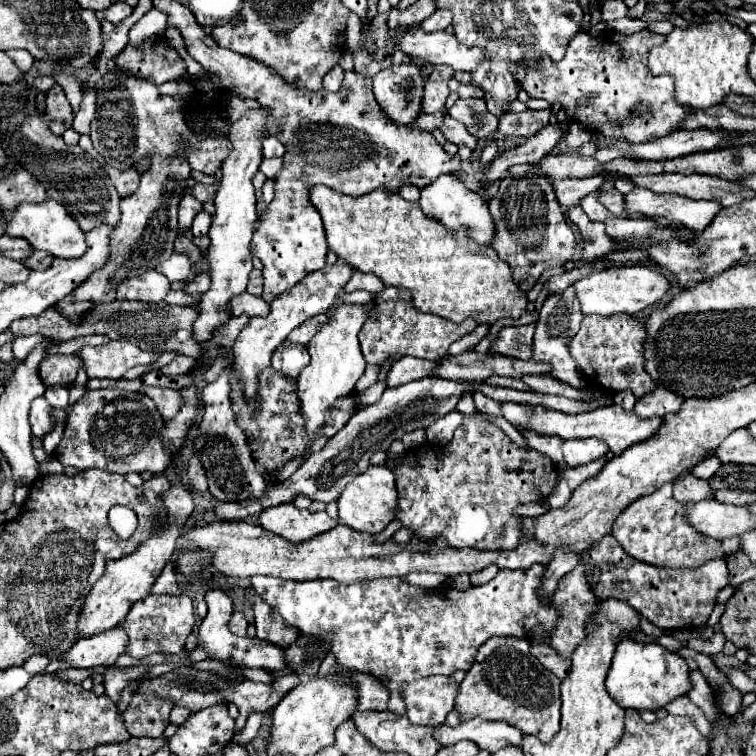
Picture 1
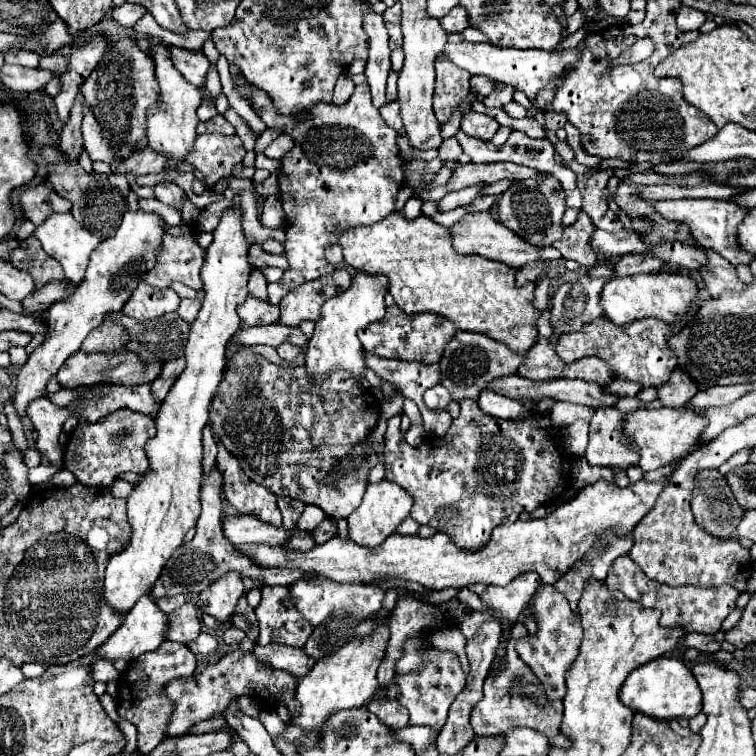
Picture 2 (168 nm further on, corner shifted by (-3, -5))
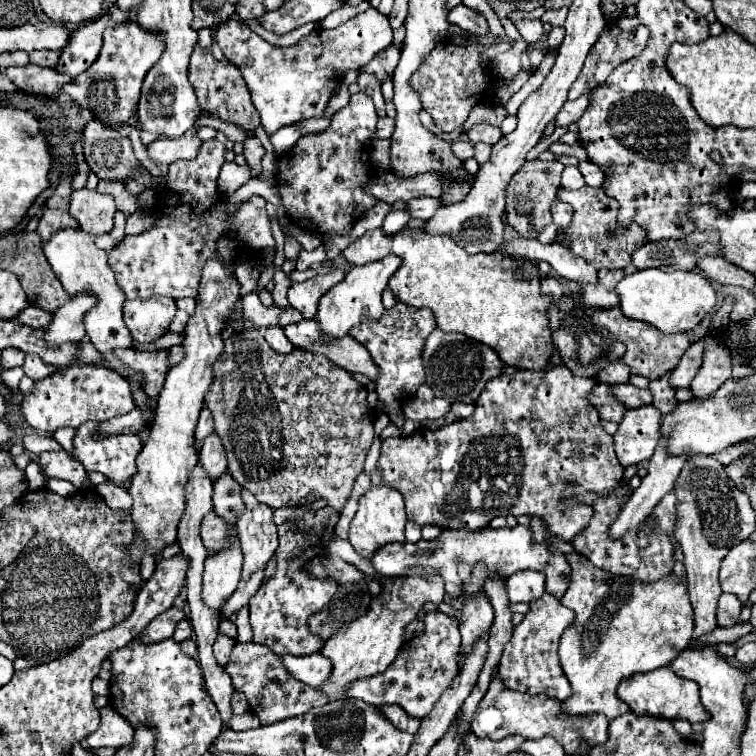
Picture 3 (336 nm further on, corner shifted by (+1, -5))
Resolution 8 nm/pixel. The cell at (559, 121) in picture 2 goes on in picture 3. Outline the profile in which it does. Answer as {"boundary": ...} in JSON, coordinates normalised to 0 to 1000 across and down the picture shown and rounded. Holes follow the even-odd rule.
{"boundary":[[[771,124],[769,130],[763,132],[750,132],[742,143],[742,148],[734,153],[734,167],[753,167],[758,161],[763,161],[769,156],[769,151],[774,148],[779,132],[776,132],[776,124]]]}

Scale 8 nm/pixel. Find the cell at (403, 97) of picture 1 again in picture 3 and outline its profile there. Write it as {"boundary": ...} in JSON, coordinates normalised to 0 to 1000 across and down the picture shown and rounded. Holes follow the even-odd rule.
{"boundary":[[[512,153],[501,156],[499,175],[496,175],[496,177],[499,177],[499,183],[517,183],[520,172],[522,172],[522,159],[520,159],[520,156],[512,156]]]}

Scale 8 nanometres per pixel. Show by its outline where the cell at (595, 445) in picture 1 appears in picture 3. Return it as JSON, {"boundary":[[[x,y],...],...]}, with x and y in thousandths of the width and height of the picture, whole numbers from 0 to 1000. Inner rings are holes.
{"boundary":[[[861,534],[827,545],[811,577],[811,593],[824,619],[861,606],[872,585],[872,561],[874,545]]]}

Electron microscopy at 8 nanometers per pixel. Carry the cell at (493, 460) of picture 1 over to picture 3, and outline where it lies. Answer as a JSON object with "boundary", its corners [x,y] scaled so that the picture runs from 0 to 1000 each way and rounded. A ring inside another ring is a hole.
{"boundary":[[[747,484],[657,497],[642,508],[623,553],[597,558],[581,569],[562,566],[562,571],[554,569],[544,577],[509,579],[499,619],[491,624],[491,638],[528,648],[536,659],[538,685],[554,696],[573,693],[586,701],[631,701],[644,698],[657,683],[713,680],[731,696],[734,709],[758,717],[784,685],[784,672],[766,667],[745,675],[742,661],[774,648],[808,648],[824,632],[824,619],[816,614],[811,598],[811,579],[795,566],[790,542],[779,540],[779,529],[774,529],[784,508],[787,503],[758,497]]]}

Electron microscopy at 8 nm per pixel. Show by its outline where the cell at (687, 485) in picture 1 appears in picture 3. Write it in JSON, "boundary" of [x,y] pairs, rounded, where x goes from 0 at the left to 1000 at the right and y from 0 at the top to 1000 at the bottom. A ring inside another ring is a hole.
{"boundary":[[[917,603],[914,611],[909,611],[893,638],[893,651],[896,651],[896,696],[893,696],[893,712],[903,725],[906,735],[906,751],[909,751],[909,780],[911,780],[911,794],[919,807],[919,839],[917,844],[925,844],[935,836],[946,833],[946,804],[948,794],[954,788],[954,775],[948,767],[951,759],[951,746],[956,735],[978,717],[988,714],[991,706],[999,701],[999,680],[991,667],[991,659],[985,651],[975,648],[972,643],[972,661],[970,661],[970,638],[959,630],[956,616],[938,606],[938,603]]]}

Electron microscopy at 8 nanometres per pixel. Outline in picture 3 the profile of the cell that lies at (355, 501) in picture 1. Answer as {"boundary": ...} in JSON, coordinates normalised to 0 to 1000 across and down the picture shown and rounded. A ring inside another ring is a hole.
{"boundary":[[[491,643],[478,659],[475,659],[475,675],[470,685],[464,688],[462,698],[462,717],[472,728],[475,735],[488,738],[499,725],[504,725],[512,717],[530,717],[536,714],[536,667],[533,656],[522,646],[509,646],[509,643]]]}

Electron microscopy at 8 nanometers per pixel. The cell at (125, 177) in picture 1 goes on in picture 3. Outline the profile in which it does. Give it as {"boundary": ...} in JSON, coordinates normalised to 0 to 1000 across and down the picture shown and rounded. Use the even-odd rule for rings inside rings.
{"boundary":[[[255,167],[237,185],[213,183],[213,185],[200,188],[194,193],[194,204],[208,217],[226,217],[231,212],[258,209],[263,193],[266,193],[266,184],[262,180],[262,169]]]}

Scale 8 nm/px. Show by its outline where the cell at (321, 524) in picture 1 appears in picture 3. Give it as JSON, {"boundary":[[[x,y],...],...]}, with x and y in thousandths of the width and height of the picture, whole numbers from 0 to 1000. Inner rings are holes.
{"boundary":[[[276,677],[266,690],[266,712],[274,728],[300,725],[306,720],[306,704],[308,704],[308,693],[292,688],[292,683],[287,683],[284,677]]]}

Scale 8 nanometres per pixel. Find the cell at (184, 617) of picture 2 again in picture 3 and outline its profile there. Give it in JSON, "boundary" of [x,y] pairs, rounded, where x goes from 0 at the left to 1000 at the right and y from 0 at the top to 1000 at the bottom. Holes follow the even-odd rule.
{"boundary":[[[245,817],[245,820],[239,820],[237,825],[234,825],[234,833],[231,833],[231,839],[229,839],[229,847],[231,849],[242,849],[242,847],[247,847],[247,844],[253,844],[253,825],[250,825],[250,817]]]}

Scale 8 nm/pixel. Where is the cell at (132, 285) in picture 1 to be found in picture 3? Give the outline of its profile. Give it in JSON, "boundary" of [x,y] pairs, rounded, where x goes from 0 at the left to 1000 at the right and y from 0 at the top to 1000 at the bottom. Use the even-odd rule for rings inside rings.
{"boundary":[[[200,392],[194,397],[168,397],[163,405],[163,423],[181,452],[205,452],[216,444],[231,418],[234,405],[229,394]]]}

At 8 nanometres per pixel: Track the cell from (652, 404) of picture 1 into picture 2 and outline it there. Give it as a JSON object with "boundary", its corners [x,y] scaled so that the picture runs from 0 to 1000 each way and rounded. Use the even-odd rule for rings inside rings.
{"boundary":[[[896,487],[890,497],[877,511],[872,511],[869,519],[872,519],[872,529],[880,537],[903,540],[922,521],[922,508],[914,503],[914,497],[906,489]]]}

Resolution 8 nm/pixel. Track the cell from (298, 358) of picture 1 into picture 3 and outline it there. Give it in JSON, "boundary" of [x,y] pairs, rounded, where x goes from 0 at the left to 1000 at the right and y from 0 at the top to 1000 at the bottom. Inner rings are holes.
{"boundary":[[[372,431],[353,434],[353,437],[351,437],[351,450],[353,450],[356,458],[358,458],[364,466],[369,466],[369,468],[382,468],[382,466],[388,466],[388,460],[390,460],[390,458],[377,447]]]}

